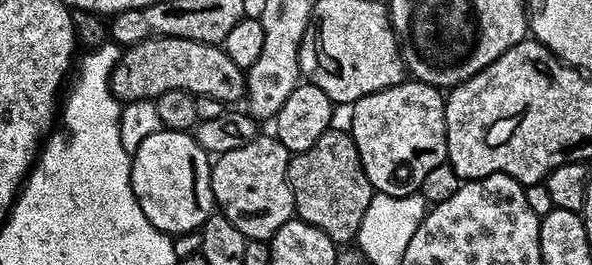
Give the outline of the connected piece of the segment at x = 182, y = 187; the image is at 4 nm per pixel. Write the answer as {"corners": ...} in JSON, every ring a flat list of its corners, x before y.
{"corners":[[161,128,158,132,154,132,154,136,142,140,142,144,138,144,131,159,132,191,146,216,146,220,150,220,150,224,154,224,154,228,158,228,163,234,169,236,199,231,206,219,214,212,214,203,212,185,210,184,212,162,209,154,196,143,195,137,191,133,183,134]]}

